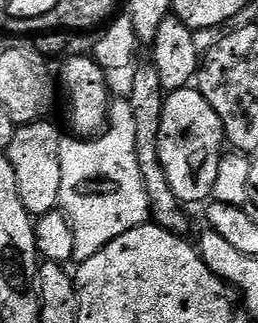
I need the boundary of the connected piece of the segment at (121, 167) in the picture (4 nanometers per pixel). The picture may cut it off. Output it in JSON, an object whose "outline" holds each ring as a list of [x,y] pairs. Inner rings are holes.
{"outline":[[[116,101],[109,121],[98,136],[61,137],[61,192],[59,206],[73,228],[73,259],[76,263],[97,256],[117,236],[148,221],[151,205],[139,167],[137,124],[130,101]]]}

